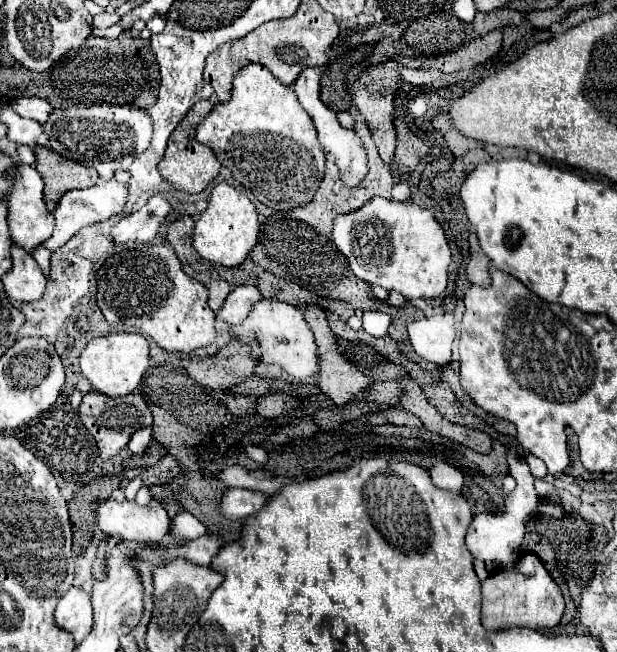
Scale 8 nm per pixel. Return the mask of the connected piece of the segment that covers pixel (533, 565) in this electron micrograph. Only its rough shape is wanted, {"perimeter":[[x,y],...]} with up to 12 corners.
{"perimeter":[[539,557],[483,585],[489,631],[551,629],[565,603]]}

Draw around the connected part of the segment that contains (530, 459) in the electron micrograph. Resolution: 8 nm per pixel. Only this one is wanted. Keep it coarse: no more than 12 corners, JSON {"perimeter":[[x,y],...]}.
{"perimeter":[[527,453],[525,461],[535,477],[545,477],[547,467],[539,457]]}

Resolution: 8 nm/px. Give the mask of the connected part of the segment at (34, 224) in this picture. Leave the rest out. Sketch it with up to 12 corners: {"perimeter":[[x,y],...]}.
{"perimeter":[[15,165],[9,229],[31,253],[53,233],[35,167]]}

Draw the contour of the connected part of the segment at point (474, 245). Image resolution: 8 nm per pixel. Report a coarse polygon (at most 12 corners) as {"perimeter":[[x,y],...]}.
{"perimeter":[[475,235],[469,237],[469,283],[487,287],[489,259],[479,249]]}

